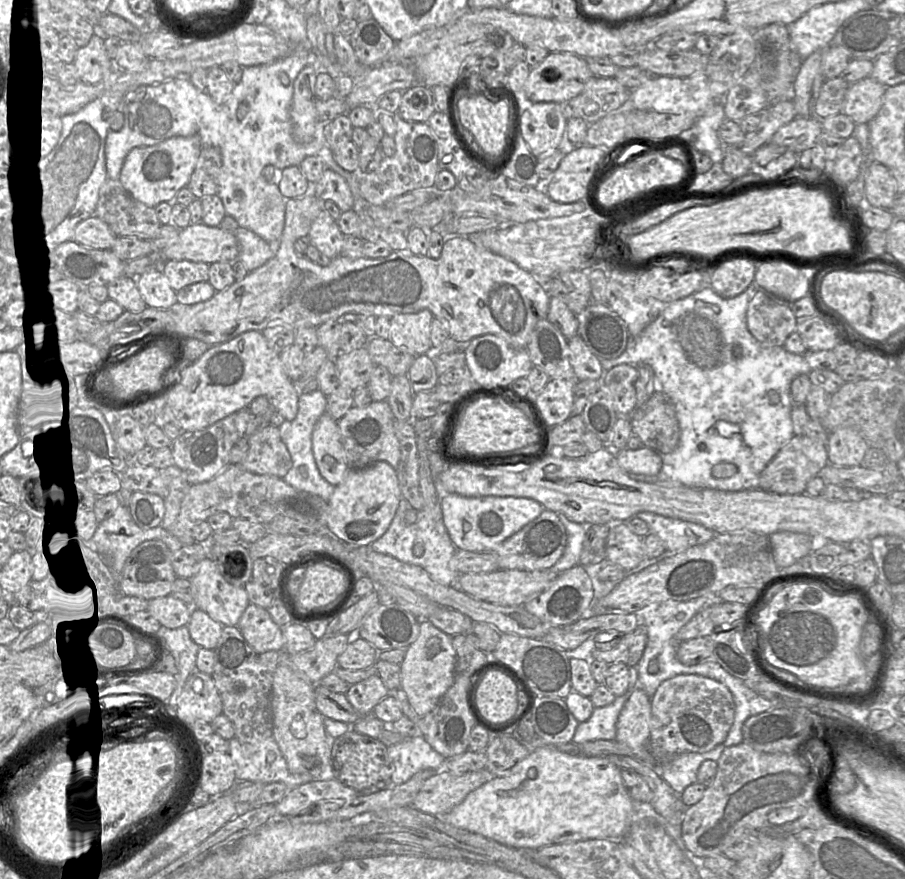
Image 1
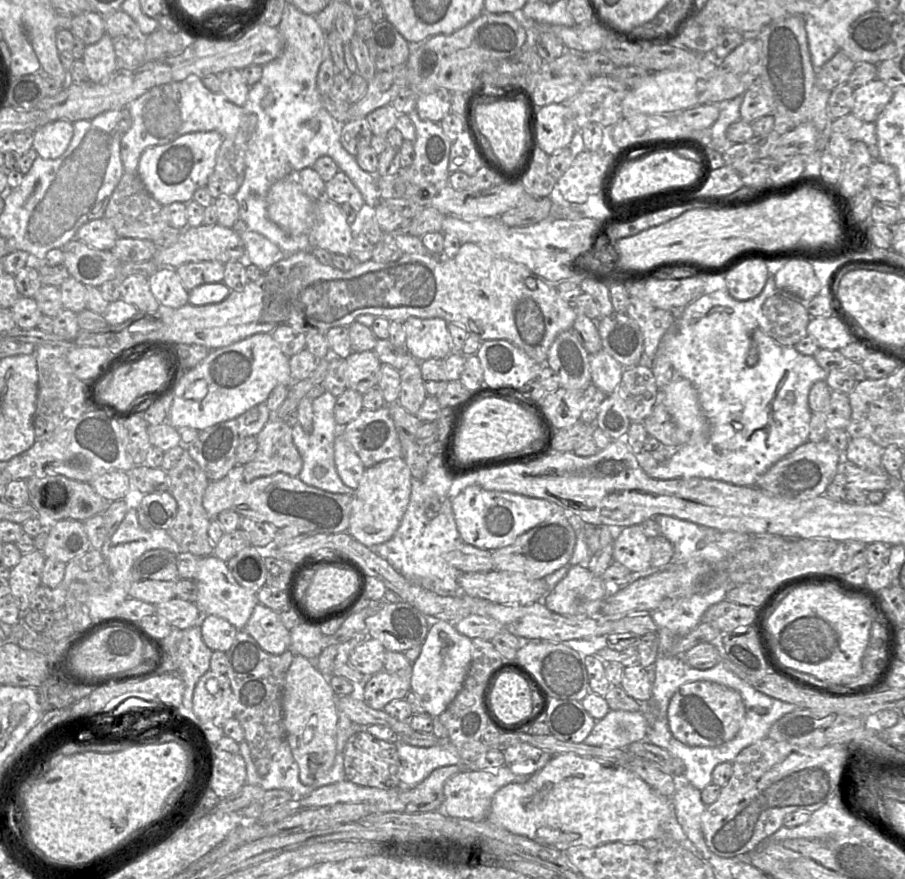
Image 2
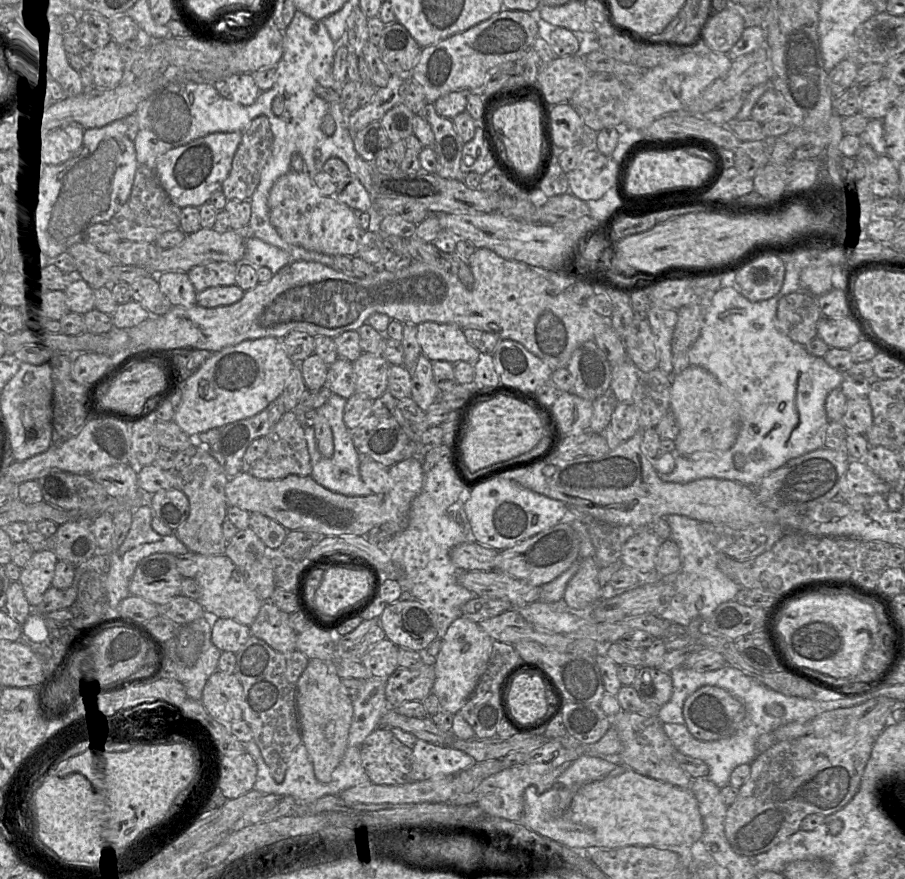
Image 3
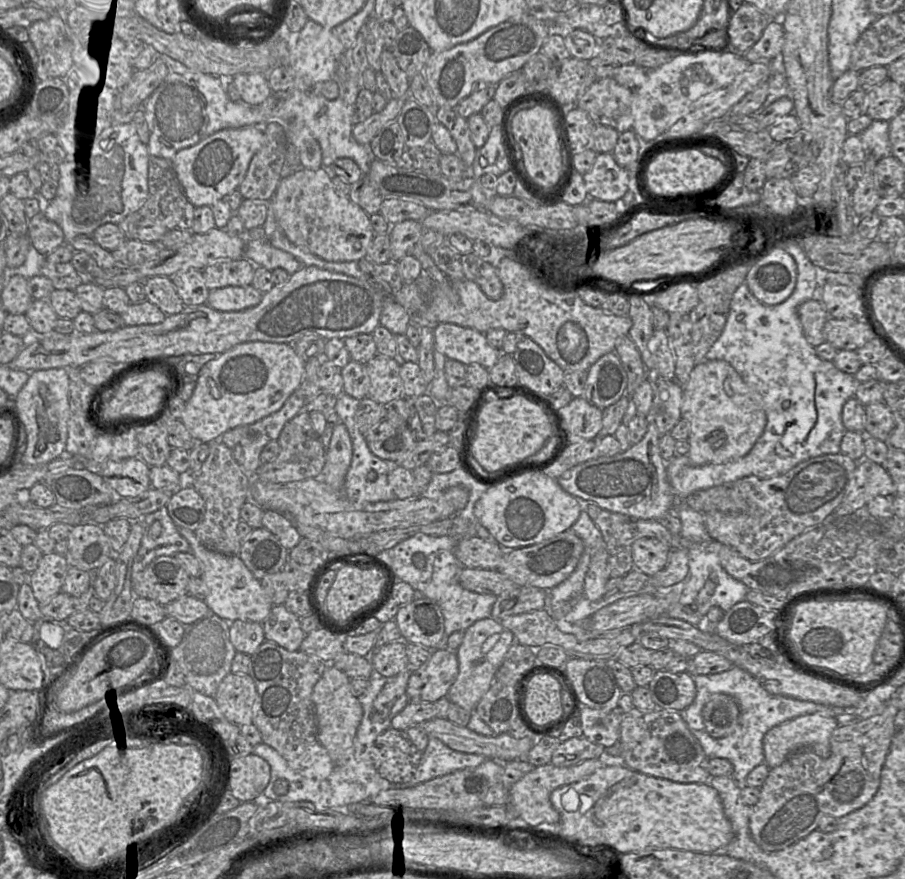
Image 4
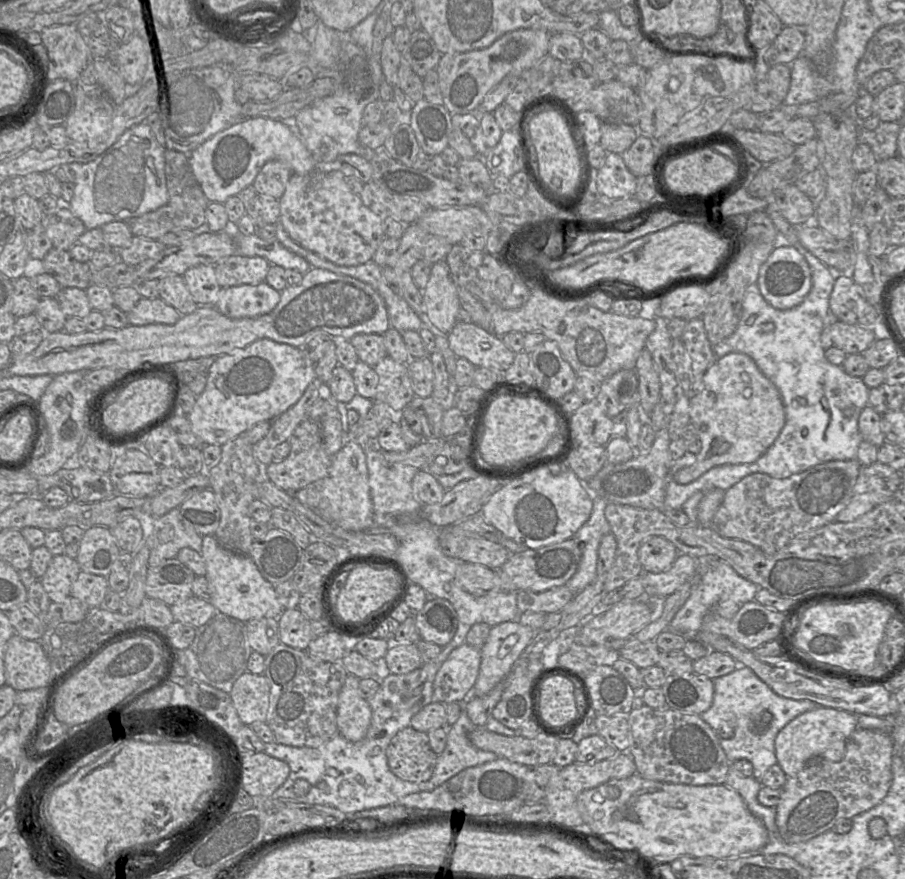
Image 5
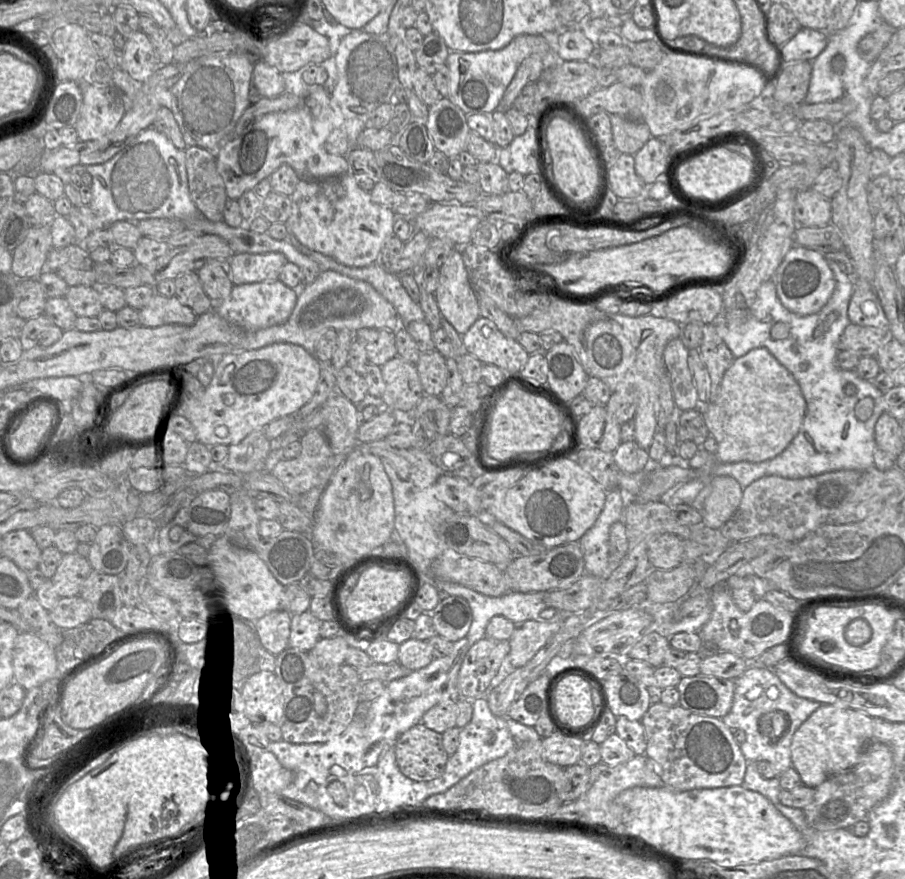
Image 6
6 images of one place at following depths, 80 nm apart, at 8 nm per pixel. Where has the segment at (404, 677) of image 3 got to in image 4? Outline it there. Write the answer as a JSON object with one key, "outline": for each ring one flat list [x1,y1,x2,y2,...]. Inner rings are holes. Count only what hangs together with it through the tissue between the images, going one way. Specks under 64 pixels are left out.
{"outline":[[433,650,429,660,411,673,407,695,411,702,436,702,446,697,459,669,455,650]]}

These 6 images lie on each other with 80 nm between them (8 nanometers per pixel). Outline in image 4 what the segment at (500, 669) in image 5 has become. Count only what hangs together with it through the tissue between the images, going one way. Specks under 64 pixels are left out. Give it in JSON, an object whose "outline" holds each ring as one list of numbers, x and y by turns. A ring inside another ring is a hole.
{"outline":[[491,617,481,619,468,627,464,632,461,644,455,650,459,669,446,696,450,702,466,710,474,710,476,704,489,689,509,648,515,643,517,642,513,633,503,627,498,619]]}

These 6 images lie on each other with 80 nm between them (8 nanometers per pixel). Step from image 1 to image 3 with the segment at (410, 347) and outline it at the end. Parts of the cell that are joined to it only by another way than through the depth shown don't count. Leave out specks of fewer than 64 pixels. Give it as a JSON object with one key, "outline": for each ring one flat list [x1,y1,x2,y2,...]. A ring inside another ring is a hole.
{"outline":[[423,322,415,328,421,350,431,361,474,364,482,354,467,341,464,329,455,324]]}

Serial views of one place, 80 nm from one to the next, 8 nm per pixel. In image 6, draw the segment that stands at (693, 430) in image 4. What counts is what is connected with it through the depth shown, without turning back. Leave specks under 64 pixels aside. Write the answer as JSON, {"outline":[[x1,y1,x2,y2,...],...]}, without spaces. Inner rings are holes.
{"outline":[[766,348,736,358,719,384,716,400,704,414,705,425,714,440,712,462,695,470,694,479,710,474,719,463,755,463,776,457,800,431,806,408,798,381]]}

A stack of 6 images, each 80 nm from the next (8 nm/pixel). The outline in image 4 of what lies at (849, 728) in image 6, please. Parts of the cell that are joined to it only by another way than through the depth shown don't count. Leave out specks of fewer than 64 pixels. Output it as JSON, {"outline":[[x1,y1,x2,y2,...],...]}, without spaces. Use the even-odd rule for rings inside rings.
{"outline":[[815,713,773,727,763,738,764,763,774,768,801,749,811,749,823,758,829,757,830,738,839,724,836,717]]}

